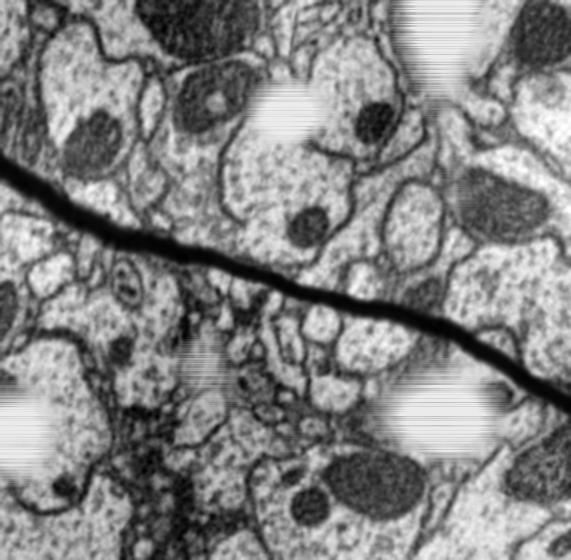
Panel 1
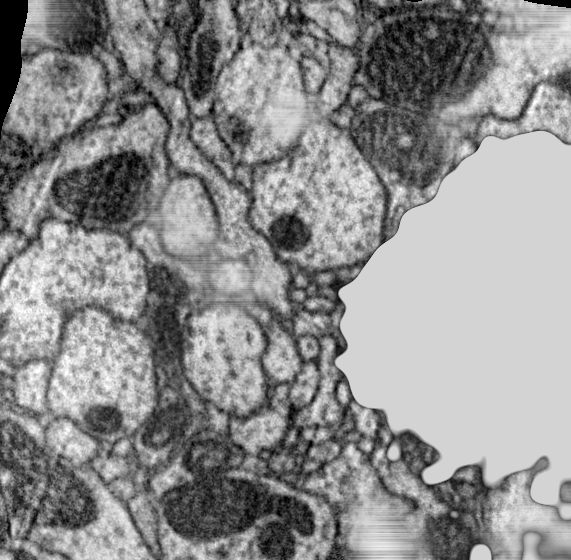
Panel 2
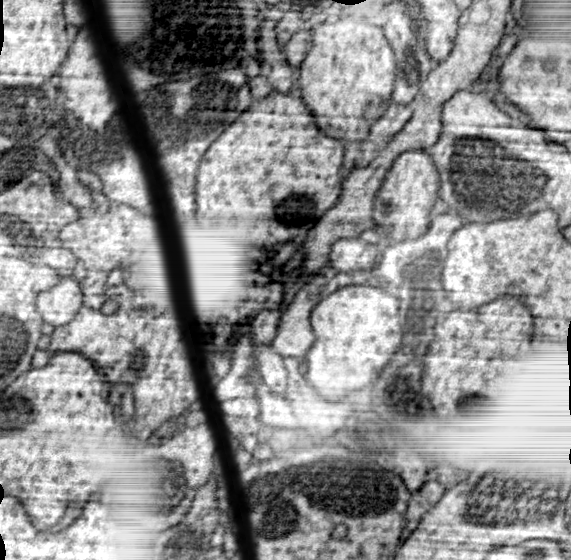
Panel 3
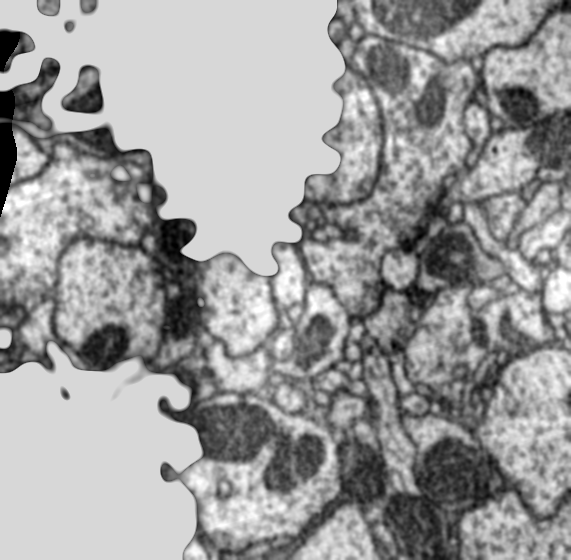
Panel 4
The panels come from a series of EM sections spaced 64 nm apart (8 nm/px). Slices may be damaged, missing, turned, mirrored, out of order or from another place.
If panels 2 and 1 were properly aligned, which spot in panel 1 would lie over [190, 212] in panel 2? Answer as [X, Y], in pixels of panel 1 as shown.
[410, 215]

